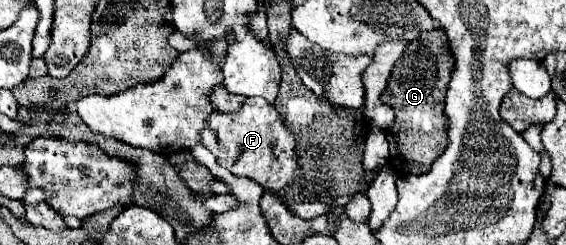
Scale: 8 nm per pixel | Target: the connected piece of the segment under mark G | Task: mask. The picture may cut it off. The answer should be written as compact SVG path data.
M436 28L432 32L422 32L420 40L406 46L400 60L394 64L388 78L388 86L380 100L394 110L394 122L384 130L390 144L388 164L396 174L424 174L444 152L448 144L446 136L446 116L444 116L444 96L450 82L450 72L454 68L454 58L448 48L446 32Z

